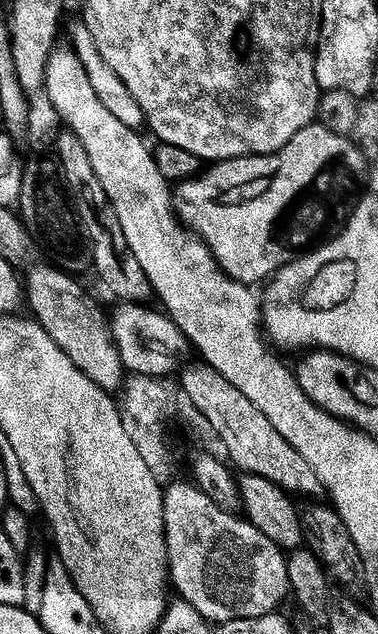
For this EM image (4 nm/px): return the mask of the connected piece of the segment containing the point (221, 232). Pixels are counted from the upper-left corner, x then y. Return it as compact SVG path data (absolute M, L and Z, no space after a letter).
M313 120L306 128L298 128L298 132L294 132L294 136L290 136L290 140L286 140L286 144L282 144L282 148L278 148L272 154L243 154L237 158L221 158L213 161L212 166L205 169L203 172L198 173L196 177L188 178L184 181L177 181L174 189L172 190L172 209L176 212L176 217L189 227L193 234L197 234L204 243L208 246L208 251L216 257L217 262L230 277L239 282L245 284L253 284L252 282L263 283L265 280L271 279L272 275L277 270L281 270L288 262L292 262L295 258L300 257L301 254L313 249L314 243L317 241L316 234L312 230L304 230L313 220L319 219L322 214L321 207L319 205L314 208L310 208L310 216L306 214L306 208L302 208L302 199L300 198L300 188L304 184L310 182L310 178L318 172L318 182L324 182L320 180L320 169L328 168L331 165L328 163L328 133L330 128L326 128L322 123L317 120Z

